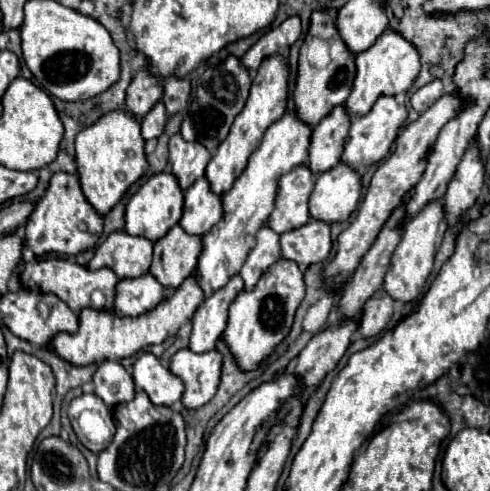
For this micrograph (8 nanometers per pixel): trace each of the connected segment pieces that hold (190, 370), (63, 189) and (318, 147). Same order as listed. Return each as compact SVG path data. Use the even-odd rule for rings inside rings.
M178 350L170 360L170 370L184 382L182 406L186 410L198 410L212 400L220 382L222 356L216 350L204 354L192 354L190 350Z
M56 172L46 188L46 194L34 206L34 212L26 222L24 238L26 238L26 246L36 256L48 252L72 256L94 248L102 230L104 230L104 216L98 214L96 208L86 200L78 174Z
M336 106L318 126L314 126L308 148L310 152L308 168L314 174L326 172L340 162L348 128L350 128L350 118L344 114L342 106Z

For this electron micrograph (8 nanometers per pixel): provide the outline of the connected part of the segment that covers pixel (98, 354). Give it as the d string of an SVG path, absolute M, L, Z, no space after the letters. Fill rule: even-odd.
M194 276L186 278L174 294L164 298L154 310L142 316L124 316L118 318L110 312L98 312L98 310L82 310L80 316L80 328L76 334L66 334L60 332L54 336L52 346L60 358L68 358L68 362L76 362L76 366L88 366L88 364L98 364L104 360L122 360L126 356L136 354L138 350L152 346L152 344L162 344L168 336L174 336L180 326L188 324L194 310L198 304L204 300L204 292L196 284Z

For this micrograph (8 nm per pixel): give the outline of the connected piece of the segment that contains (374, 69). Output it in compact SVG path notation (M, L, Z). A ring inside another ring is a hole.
M386 30L372 48L360 52L356 56L356 78L348 96L348 102L344 102L344 108L348 116L362 116L368 114L374 102L384 94L384 96L396 96L400 92L406 92L416 76L420 72L420 58L416 54L416 48L406 42L400 34Z

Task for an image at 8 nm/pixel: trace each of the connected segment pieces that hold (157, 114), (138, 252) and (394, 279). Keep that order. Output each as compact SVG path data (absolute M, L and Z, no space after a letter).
M158 102L144 118L142 118L142 136L144 140L150 140L150 138L158 138L164 134L164 128L166 128L166 108L162 102Z
M112 232L106 242L100 244L94 258L88 262L88 270L110 268L120 280L138 278L148 274L152 260L152 242L140 236L124 232Z
M436 200L436 202L430 202L414 220L410 220L404 226L402 240L392 254L392 262L384 278L384 292L392 300L400 300L408 304L420 296L426 284L426 278L434 266L434 242L438 238L438 228L440 228L442 218L444 218L444 210L442 210L442 204Z

